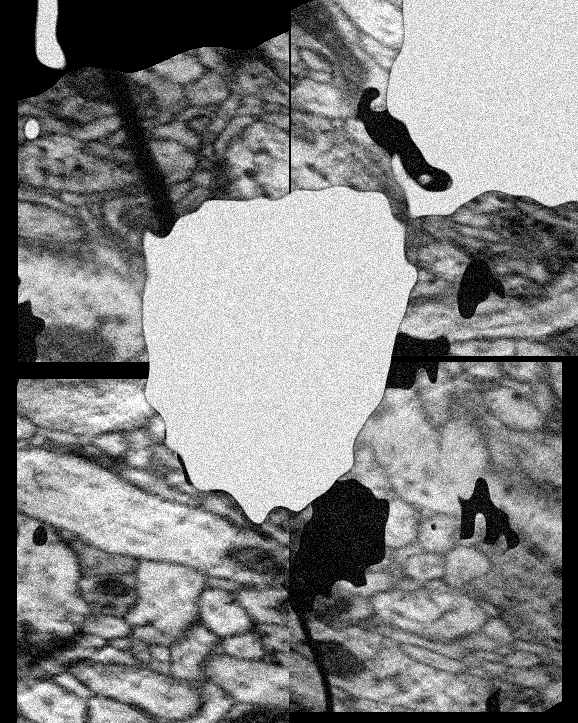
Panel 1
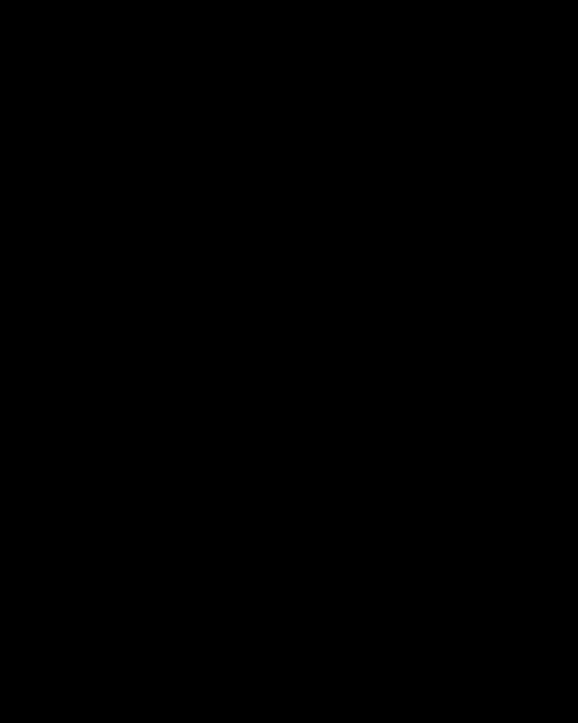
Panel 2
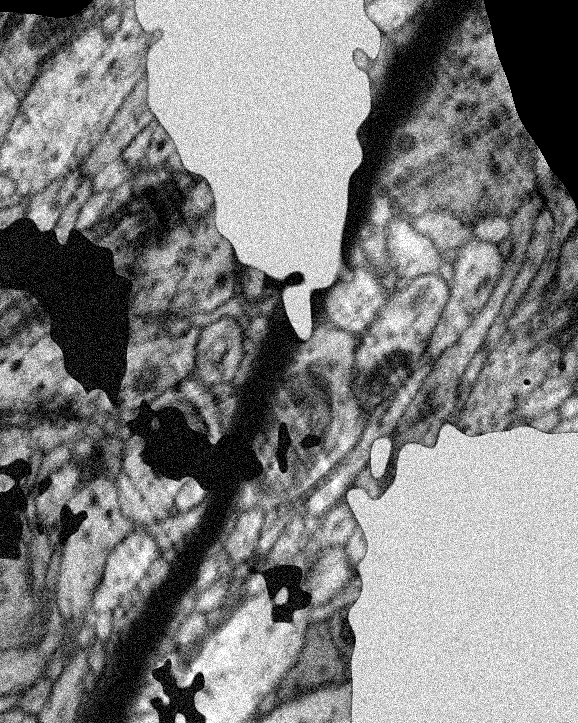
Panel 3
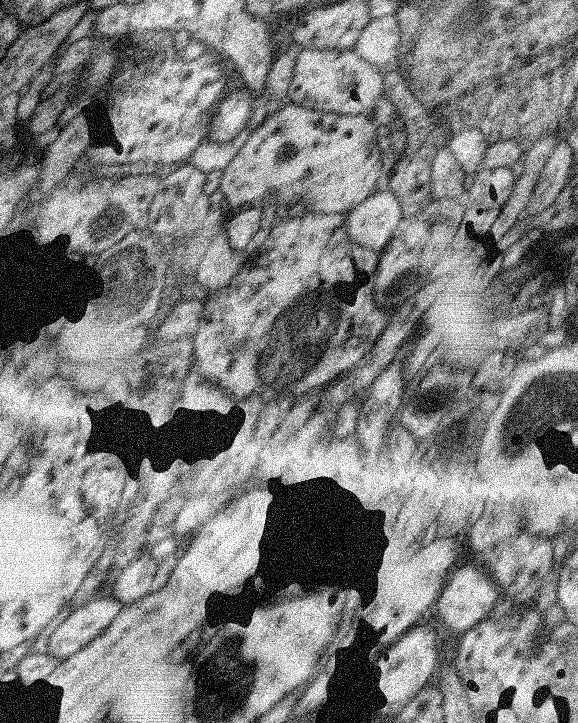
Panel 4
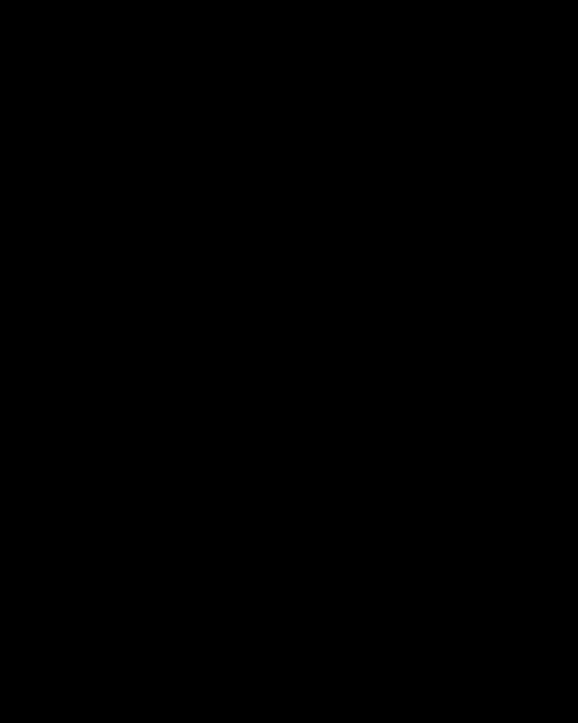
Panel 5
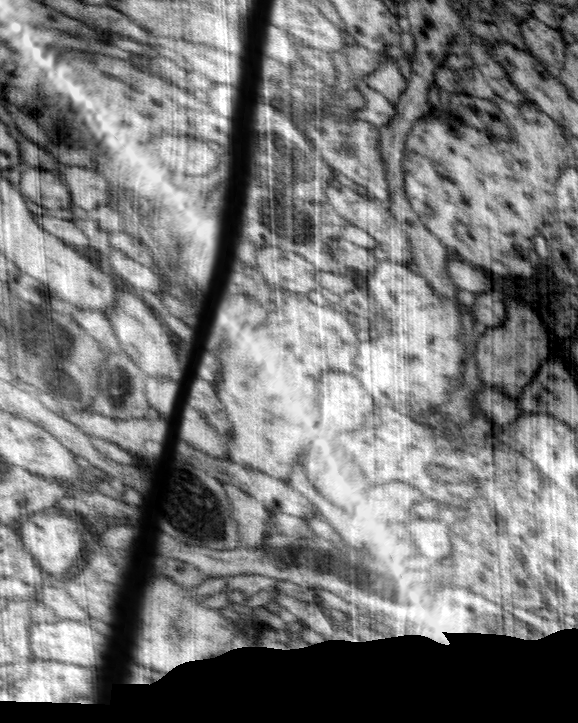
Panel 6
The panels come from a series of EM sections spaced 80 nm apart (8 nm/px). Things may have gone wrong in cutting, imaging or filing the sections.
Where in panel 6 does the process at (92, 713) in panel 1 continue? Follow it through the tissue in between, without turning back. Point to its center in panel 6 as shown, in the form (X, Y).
(53, 539)

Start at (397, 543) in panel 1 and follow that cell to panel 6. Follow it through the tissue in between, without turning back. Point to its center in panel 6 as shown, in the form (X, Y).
(344, 405)

